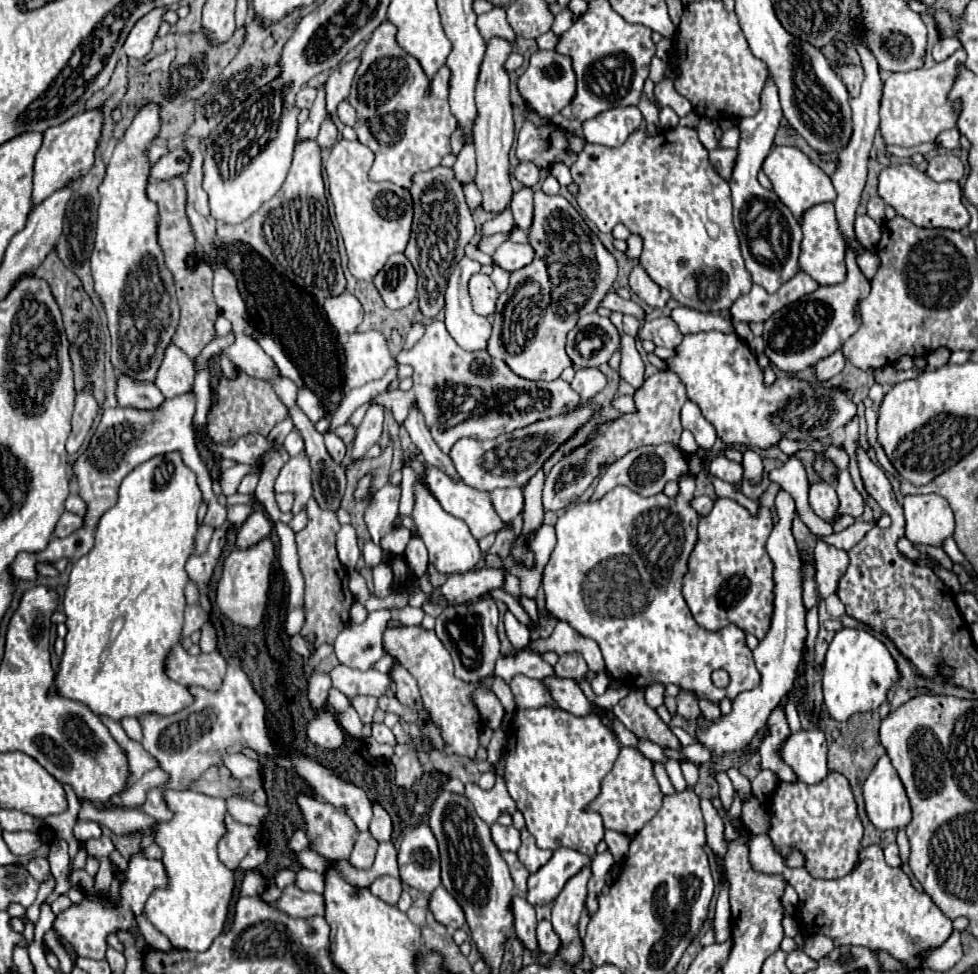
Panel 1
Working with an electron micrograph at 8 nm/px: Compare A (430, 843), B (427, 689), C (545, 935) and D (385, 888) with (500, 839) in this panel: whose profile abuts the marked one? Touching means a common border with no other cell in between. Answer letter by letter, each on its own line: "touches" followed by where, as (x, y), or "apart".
A: apart
B: apart
C: apart
D: apart

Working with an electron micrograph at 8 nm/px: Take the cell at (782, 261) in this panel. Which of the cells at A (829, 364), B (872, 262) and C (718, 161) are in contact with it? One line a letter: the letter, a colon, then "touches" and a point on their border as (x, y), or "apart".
A: apart
B: apart
C: touches (734, 164)

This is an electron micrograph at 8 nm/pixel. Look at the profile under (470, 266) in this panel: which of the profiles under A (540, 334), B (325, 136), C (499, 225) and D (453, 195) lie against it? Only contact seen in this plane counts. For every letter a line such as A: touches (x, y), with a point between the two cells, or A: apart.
A: touches (490, 334)
B: apart
C: apart
D: touches (448, 278)

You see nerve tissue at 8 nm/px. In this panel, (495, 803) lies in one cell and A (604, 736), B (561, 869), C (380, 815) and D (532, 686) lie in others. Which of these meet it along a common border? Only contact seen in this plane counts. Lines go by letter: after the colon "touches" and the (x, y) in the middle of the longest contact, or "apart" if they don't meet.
A: touches (506, 787)
B: apart
C: apart
D: apart

